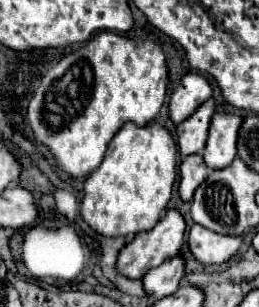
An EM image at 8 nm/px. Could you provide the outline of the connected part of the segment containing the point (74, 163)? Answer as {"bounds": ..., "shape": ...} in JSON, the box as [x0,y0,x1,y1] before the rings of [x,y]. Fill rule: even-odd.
{"bounds":[27,32,167,178],"shape":[[[97,32],[87,44],[63,56],[41,80],[35,90],[27,120],[33,132],[33,142],[49,148],[57,166],[71,178],[87,178],[103,160],[109,140],[125,122],[147,126],[161,110],[167,94],[167,66],[165,54],[157,42],[141,42],[119,36],[115,32]]]}

